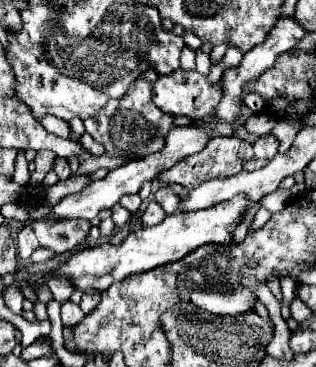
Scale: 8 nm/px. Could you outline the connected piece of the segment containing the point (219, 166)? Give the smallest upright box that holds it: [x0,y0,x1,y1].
[159,136,253,190]

